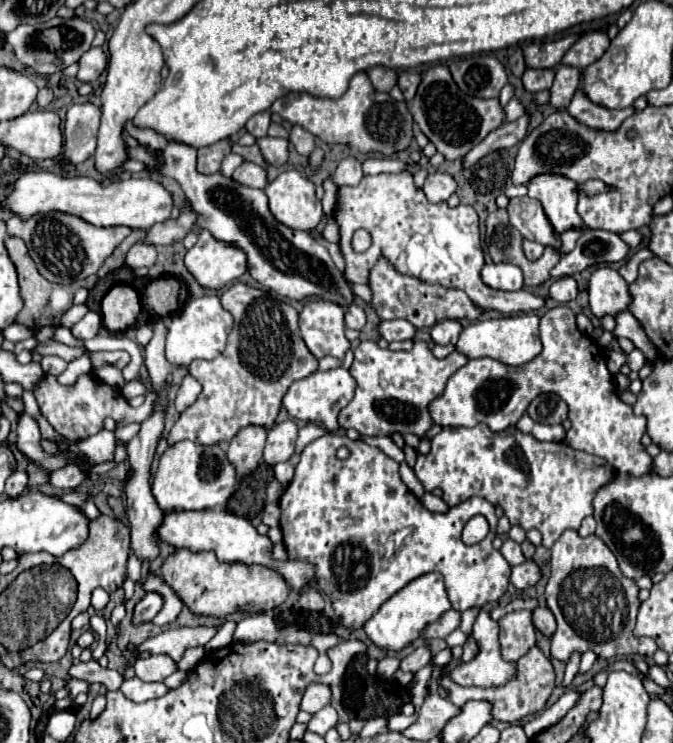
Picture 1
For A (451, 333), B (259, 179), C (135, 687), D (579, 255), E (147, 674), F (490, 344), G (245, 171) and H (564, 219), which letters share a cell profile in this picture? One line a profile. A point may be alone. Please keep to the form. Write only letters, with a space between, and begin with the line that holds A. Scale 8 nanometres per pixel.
A
B G
C
D
E
F
H

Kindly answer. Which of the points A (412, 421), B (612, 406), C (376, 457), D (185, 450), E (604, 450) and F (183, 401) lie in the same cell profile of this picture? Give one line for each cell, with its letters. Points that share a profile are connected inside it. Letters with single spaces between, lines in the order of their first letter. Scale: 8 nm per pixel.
A
B E
C
D
F

